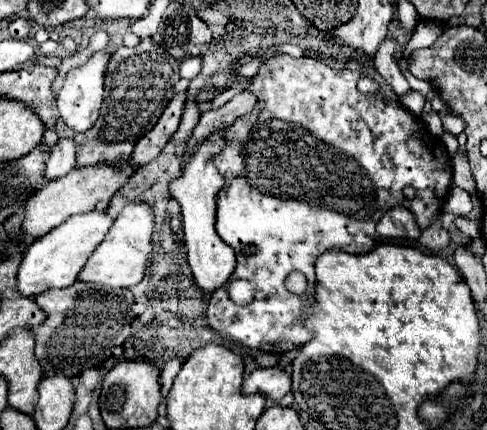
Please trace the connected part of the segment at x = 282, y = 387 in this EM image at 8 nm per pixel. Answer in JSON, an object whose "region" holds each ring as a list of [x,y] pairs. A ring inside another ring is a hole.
{"region":[[[257,368],[253,374],[245,376],[241,384],[241,392],[249,394],[263,394],[267,400],[279,402],[291,390],[291,378],[285,370],[279,368]]]}

